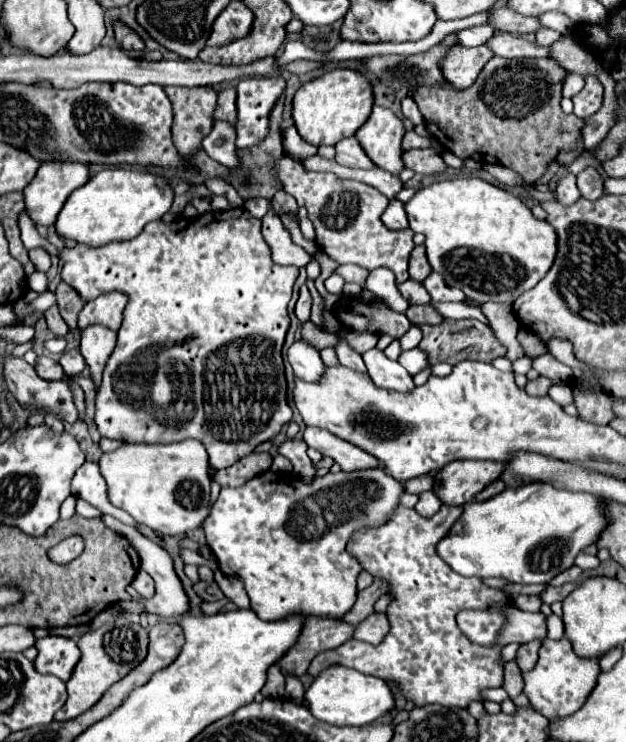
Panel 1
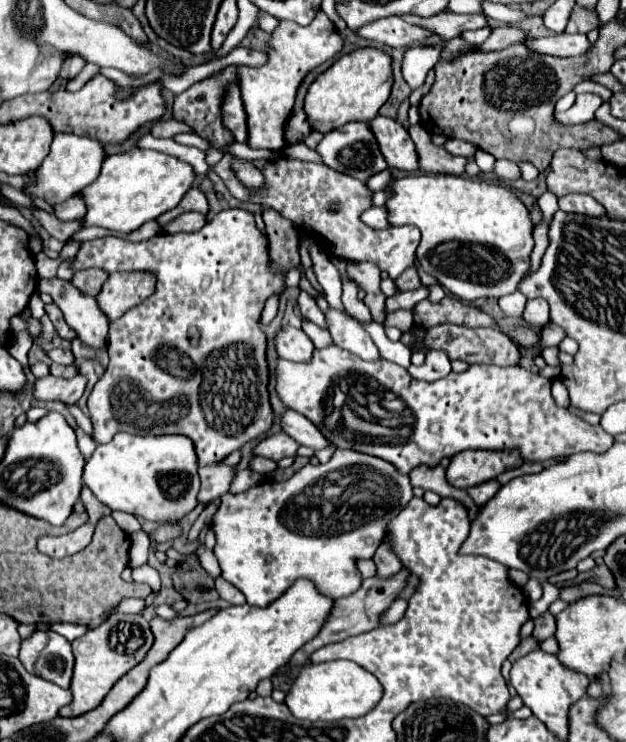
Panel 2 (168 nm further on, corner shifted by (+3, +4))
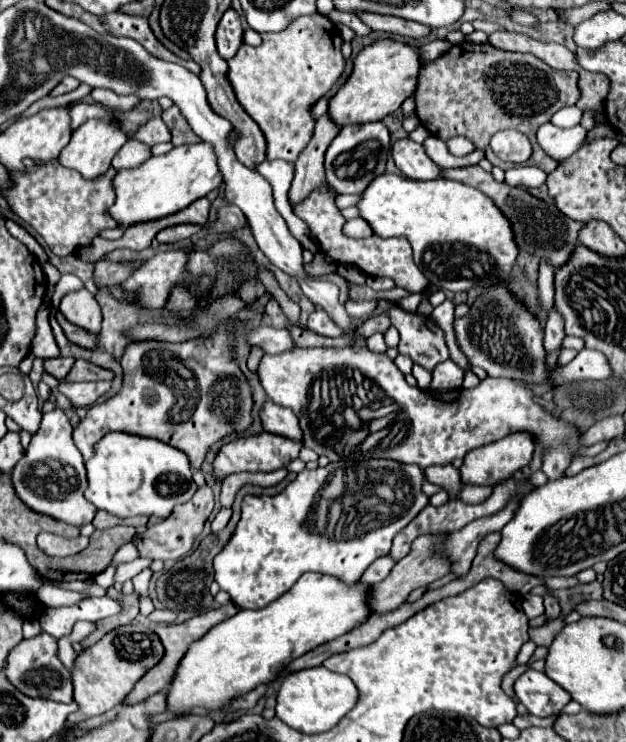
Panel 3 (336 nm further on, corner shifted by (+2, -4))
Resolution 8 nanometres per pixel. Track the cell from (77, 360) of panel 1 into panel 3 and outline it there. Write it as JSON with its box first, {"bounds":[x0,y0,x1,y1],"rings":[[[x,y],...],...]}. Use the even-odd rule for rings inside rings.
{"bounds":[44,357,74,379],"rings":[[[54,357],[54,359],[46,359],[44,361],[44,369],[54,375],[56,379],[64,379],[68,375],[68,371],[72,369],[74,359],[72,357]]]}

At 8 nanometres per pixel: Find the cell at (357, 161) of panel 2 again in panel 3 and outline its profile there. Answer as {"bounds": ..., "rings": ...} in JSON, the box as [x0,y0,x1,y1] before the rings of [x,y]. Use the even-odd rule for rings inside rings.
{"bounds":[324,123,390,193],"rings":[[[366,123],[366,125],[346,125],[334,137],[326,151],[324,169],[328,185],[338,193],[364,193],[366,187],[384,173],[390,151],[390,135],[384,123]]]}

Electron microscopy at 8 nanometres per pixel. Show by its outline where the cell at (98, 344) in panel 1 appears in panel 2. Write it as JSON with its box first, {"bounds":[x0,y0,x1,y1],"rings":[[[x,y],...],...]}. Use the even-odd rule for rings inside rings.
{"bounds":[38,279,109,347],"rings":[[[38,279],[41,293],[53,297],[55,305],[63,311],[65,321],[71,329],[77,331],[77,337],[91,347],[101,347],[107,343],[109,319],[97,305],[97,299],[91,295],[81,295],[81,291],[63,279]]]}

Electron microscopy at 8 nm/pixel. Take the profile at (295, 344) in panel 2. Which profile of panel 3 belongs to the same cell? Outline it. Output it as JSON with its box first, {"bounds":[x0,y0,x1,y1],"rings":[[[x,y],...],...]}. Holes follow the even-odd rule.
{"bounds":[248,327,294,353],"rings":[[[258,327],[248,335],[250,345],[260,345],[266,353],[282,353],[294,349],[294,339],[288,329],[274,329],[274,327]]]}

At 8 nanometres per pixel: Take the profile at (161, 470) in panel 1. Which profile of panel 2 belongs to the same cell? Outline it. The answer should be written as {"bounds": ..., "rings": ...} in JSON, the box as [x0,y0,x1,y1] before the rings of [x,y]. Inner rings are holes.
{"bounds":[83,431,197,523],"rings":[[[121,431],[109,443],[97,445],[85,465],[83,483],[113,511],[125,511],[155,523],[171,523],[183,519],[197,505],[197,455],[191,439],[183,435],[139,437]]]}

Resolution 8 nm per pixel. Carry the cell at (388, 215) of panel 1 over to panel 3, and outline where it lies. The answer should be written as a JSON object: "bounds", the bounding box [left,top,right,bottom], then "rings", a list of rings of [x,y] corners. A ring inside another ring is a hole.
{"bounds":[344,217,374,239],"rings":[[[356,217],[356,219],[346,221],[346,225],[344,225],[344,233],[346,233],[348,237],[356,237],[356,239],[374,235],[372,227],[370,227],[370,225],[368,225],[368,223],[366,223],[362,217]]]}

